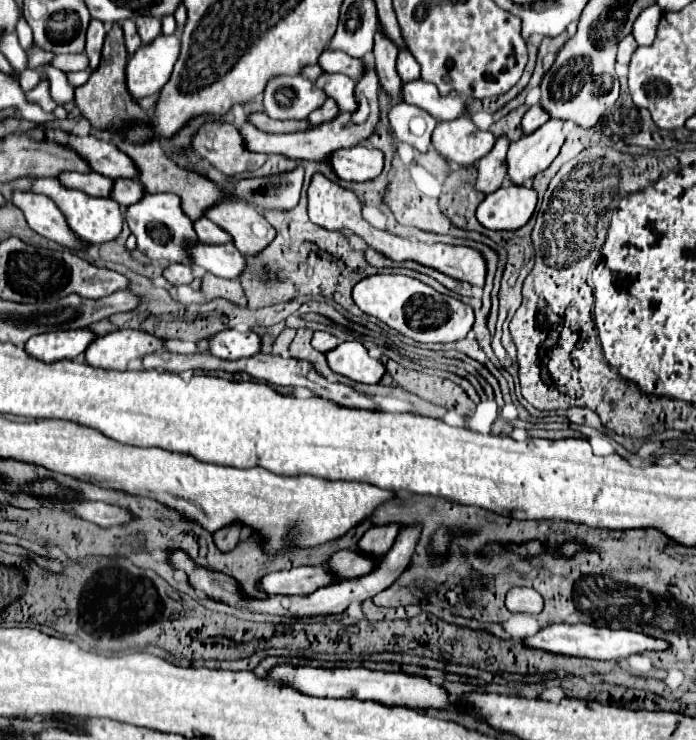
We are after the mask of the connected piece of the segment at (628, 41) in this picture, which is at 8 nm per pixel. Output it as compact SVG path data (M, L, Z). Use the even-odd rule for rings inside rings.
M628 35L624 41L620 41L620 45L618 45L618 63L628 65L632 53L636 51L636 47L638 47L638 43L634 41L632 35Z

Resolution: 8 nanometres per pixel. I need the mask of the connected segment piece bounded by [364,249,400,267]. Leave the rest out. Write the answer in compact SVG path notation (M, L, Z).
M366 249L366 251L364 251L364 257L366 257L366 261L368 261L372 267L400 267L398 263L388 261L386 257L380 257L380 253L376 253L374 249Z

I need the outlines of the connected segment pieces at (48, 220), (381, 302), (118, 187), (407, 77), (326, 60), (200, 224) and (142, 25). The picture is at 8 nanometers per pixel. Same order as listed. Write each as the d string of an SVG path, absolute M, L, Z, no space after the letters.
M14 191L12 203L24 211L28 225L38 235L52 239L64 247L74 247L74 249L88 247L80 237L76 237L76 233L72 233L72 229L64 221L64 215L60 213L60 209L56 209L50 197L32 191Z
M406 275L366 277L354 287L354 301L366 315L380 319L388 327L396 329L398 333L418 343L448 343L448 341L464 339L474 323L474 311L470 305L466 309L466 305L456 297L442 295L426 287L422 281Z
M114 179L110 195L118 205L128 207L134 201L140 201L140 197L144 195L144 189L136 179Z
M400 49L396 71L402 81L414 81L420 79L420 65L416 65L416 59L408 53L408 49Z
M324 49L324 53L318 59L318 65L326 73L344 73L352 79L360 77L360 69L364 69L364 61L354 61L344 51L332 51L332 49Z
M200 217L198 221L194 221L194 231L200 241L210 243L210 245L224 245L224 243L232 241L232 237L228 237L228 233L224 233L224 229L220 229L216 223L208 221L206 217Z
M138 17L136 25L138 25L138 35L142 39L142 45L152 43L160 33L160 21L156 21L156 17Z

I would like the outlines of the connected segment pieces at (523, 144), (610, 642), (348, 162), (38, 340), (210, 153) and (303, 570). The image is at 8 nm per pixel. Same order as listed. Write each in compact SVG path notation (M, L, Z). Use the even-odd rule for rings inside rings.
M550 119L548 123L544 123L544 127L536 129L534 133L524 135L516 143L510 143L508 179L514 185L524 185L528 179L536 177L538 173L550 167L566 139L562 125L562 119Z
M558 623L558 625L550 625L540 629L536 635L526 637L524 645L530 649L542 649L548 653L558 653L558 655L570 655L570 657L588 657L588 659L602 659L602 661L610 661L610 659L620 659L620 657L628 657L634 653L642 653L642 651L660 651L660 649L668 649L666 641L648 637L644 633L636 633L630 629L620 629L620 631L612 631L606 627L592 627L592 625L584 625L584 623L576 623L576 625L568 625L568 623Z
M366 145L350 149L338 149L328 157L334 173L344 181L370 181L380 175L384 167L384 155Z
M74 329L30 337L24 349L34 359L54 363L62 359L80 359L92 341L94 333L90 329Z
M206 121L192 137L192 149L228 177L262 167L268 159L262 153L244 149L240 131L232 123L220 121Z
M324 565L294 567L288 571L268 573L258 581L258 589L266 595L308 595L324 585L332 585L332 575Z

